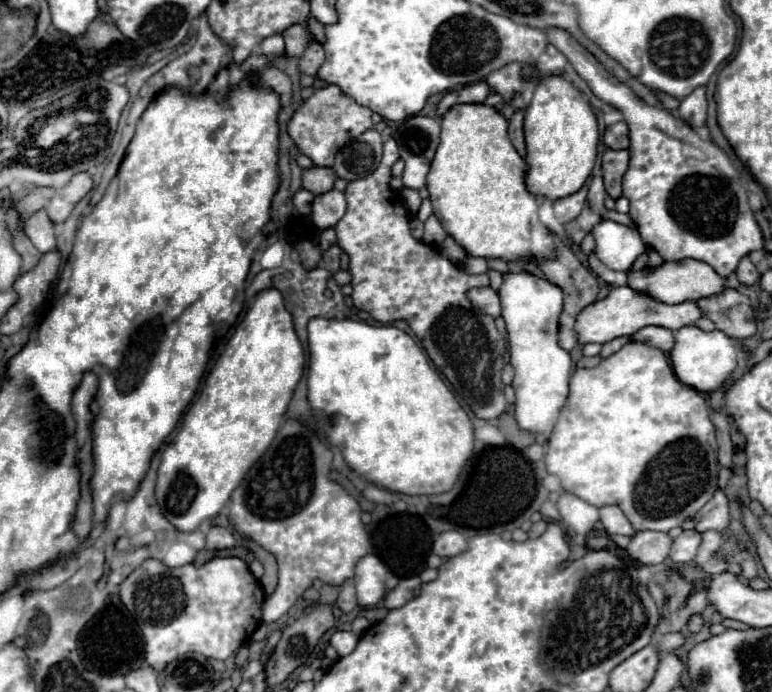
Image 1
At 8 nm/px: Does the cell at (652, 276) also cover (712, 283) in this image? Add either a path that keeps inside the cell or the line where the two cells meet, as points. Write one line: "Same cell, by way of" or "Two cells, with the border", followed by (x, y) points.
Same cell, by way of (682, 272)

